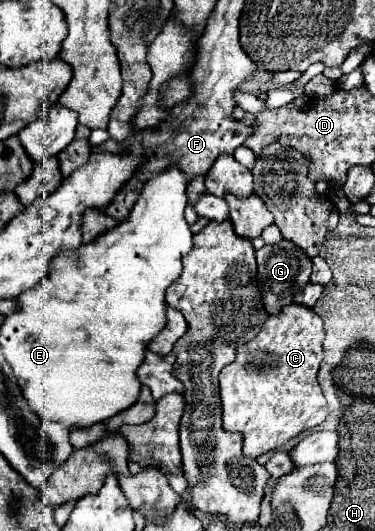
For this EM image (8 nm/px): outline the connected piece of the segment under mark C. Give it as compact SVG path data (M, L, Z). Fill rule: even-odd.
M288 305L280 315L268 317L260 333L240 345L236 359L226 365L218 375L220 401L222 401L222 425L224 429L236 429L244 435L244 455L260 457L282 447L304 429L320 425L328 415L328 405L322 389L316 381L324 341L322 319L306 305ZM254 359L262 359L260 369L252 365Z

